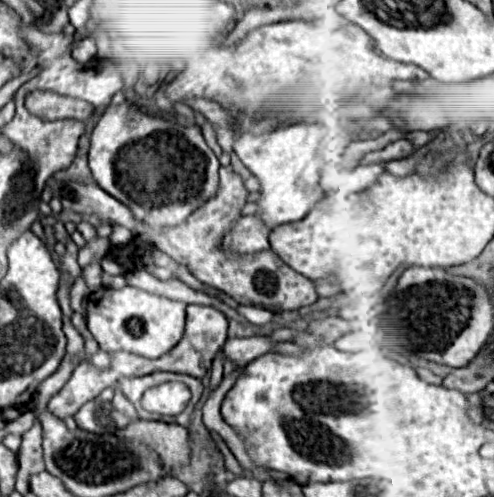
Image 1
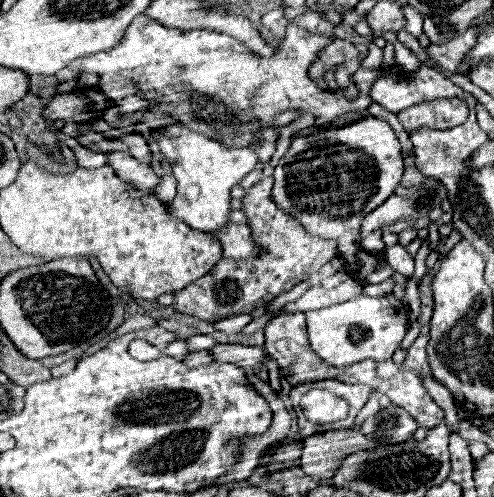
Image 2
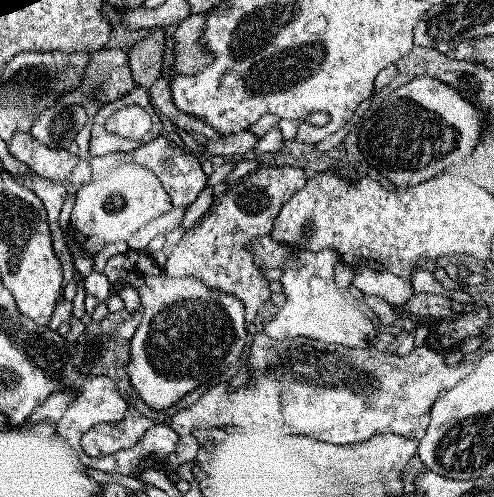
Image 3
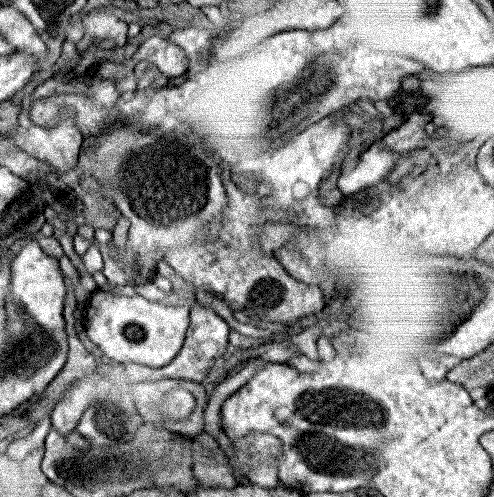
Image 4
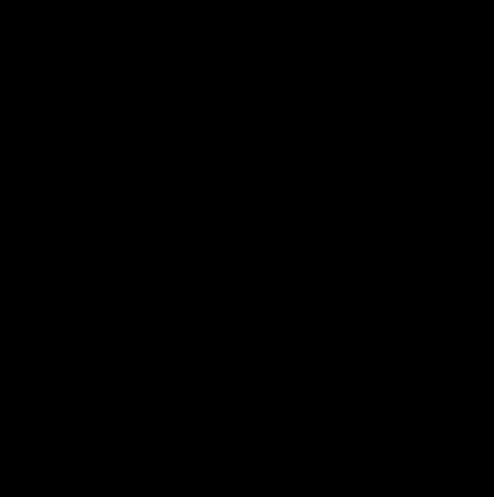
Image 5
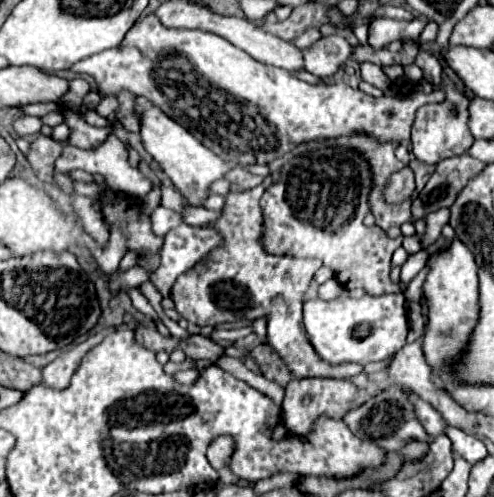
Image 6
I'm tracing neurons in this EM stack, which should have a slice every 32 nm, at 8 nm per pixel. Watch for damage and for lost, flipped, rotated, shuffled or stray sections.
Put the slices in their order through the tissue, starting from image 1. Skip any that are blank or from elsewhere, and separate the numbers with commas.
1, 2, 3, 4, 6

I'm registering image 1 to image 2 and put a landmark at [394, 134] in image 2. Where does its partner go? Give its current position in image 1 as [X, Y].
[98, 126]

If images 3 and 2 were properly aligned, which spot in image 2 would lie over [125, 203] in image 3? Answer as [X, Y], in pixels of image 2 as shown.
[348, 330]

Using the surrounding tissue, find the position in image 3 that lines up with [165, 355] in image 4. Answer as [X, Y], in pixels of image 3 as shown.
[137, 173]

